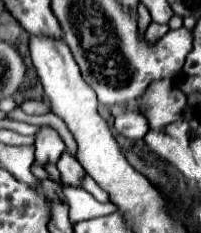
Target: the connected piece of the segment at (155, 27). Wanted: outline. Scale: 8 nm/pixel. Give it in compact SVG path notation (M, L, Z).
M151 23L151 25L147 27L147 31L145 31L145 39L147 39L149 43L157 43L157 39L161 39L167 31L169 31L169 27L167 27L167 25Z

